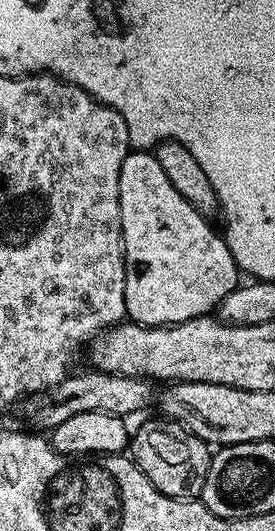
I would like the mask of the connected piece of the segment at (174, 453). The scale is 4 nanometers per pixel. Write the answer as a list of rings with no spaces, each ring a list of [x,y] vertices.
[[[168,420],[158,421],[145,423],[136,434],[134,431],[129,442],[130,457],[139,471],[165,496],[184,500],[198,499],[203,493],[212,451],[181,424]]]

